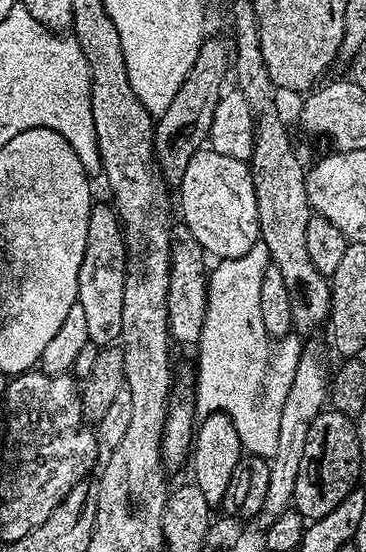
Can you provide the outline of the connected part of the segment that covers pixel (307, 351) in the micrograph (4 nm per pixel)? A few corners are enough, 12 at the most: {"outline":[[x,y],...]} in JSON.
{"outline":[[302,346],[264,475],[265,528],[291,509],[312,420],[328,402],[316,346]]}

